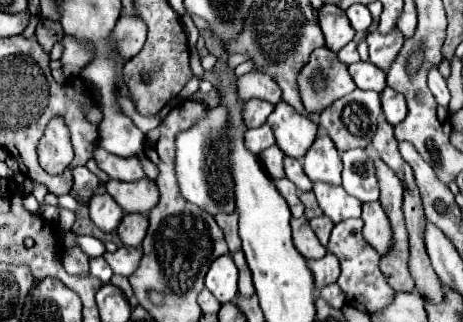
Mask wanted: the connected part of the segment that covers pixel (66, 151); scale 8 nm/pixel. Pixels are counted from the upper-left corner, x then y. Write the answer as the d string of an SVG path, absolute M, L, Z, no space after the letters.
M55 117L47 125L37 151L39 151L39 163L47 173L59 175L67 169L67 165L73 159L73 147L69 141L69 129L65 127L61 117Z

